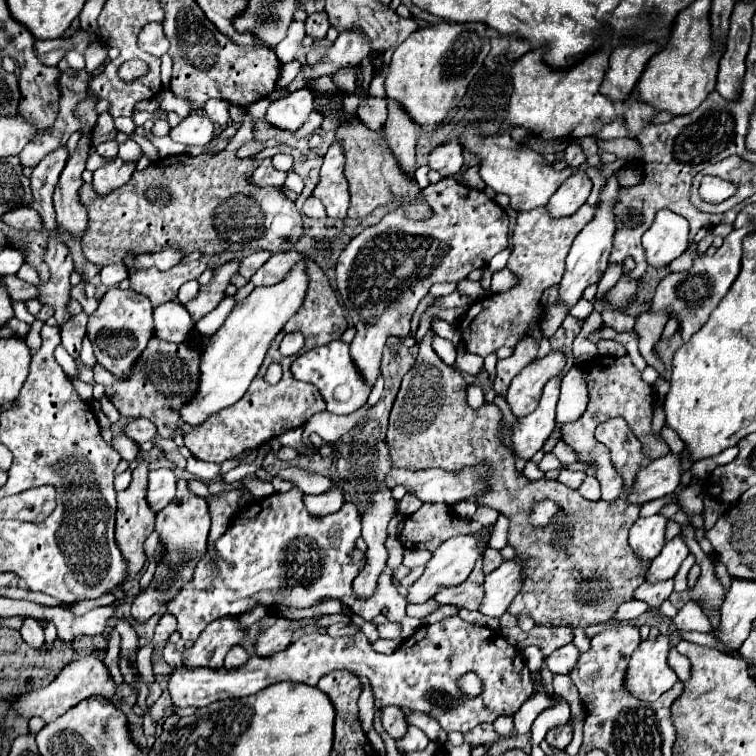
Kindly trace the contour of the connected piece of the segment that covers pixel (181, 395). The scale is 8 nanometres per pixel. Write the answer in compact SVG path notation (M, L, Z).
M153 337L143 351L143 357L139 359L139 365L135 365L131 377L127 381L119 381L117 377L111 377L101 365L95 365L95 383L101 383L105 387L105 395L113 401L113 405L119 409L121 415L127 419L147 417L157 425L157 433L165 439L173 435L175 427L181 427L183 435L189 433L189 425L183 425L179 421L179 409L185 405L197 389L199 381L199 351L191 343L167 343L157 337Z

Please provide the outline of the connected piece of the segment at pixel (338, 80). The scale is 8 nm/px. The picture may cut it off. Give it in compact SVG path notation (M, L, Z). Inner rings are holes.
M357 67L355 69L343 69L343 73L335 73L333 81L343 93L355 91L355 71L357 71Z

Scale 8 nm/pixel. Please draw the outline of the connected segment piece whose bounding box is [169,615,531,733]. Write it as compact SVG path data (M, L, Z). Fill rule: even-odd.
M455 615L433 625L423 625L415 635L401 643L401 649L393 651L391 655L373 651L369 639L361 631L357 631L353 637L337 639L311 633L291 643L291 647L283 653L275 653L265 659L249 657L241 667L235 669L179 667L169 675L169 693L175 707L205 707L219 699L253 695L279 681L315 685L319 677L335 669L347 669L357 677L367 677L375 693L375 705L397 705L401 709L415 709L433 715L447 733L467 733L479 723L493 723L501 715L511 717L529 699L531 691L529 669L521 651L509 645L501 633L497 637L497 631L465 623ZM467 671L477 673L483 679L483 693L475 699L465 697L457 689L457 679Z

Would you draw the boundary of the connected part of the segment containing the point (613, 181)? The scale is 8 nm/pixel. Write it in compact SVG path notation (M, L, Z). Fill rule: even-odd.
M615 173L609 177L603 193L601 193L601 205L597 207L597 213L595 213L595 219L575 237L573 241L573 247L567 255L567 267L565 267L565 275L559 283L559 297L557 297L557 303L563 303L567 307L567 311L581 299L585 287L597 283L601 277L599 273L607 267L607 257L609 257L609 251L611 251L611 237L613 237L613 227L615 227L615 217L611 217L611 209L615 205L615 197L619 195L619 183L617 183L617 177Z

